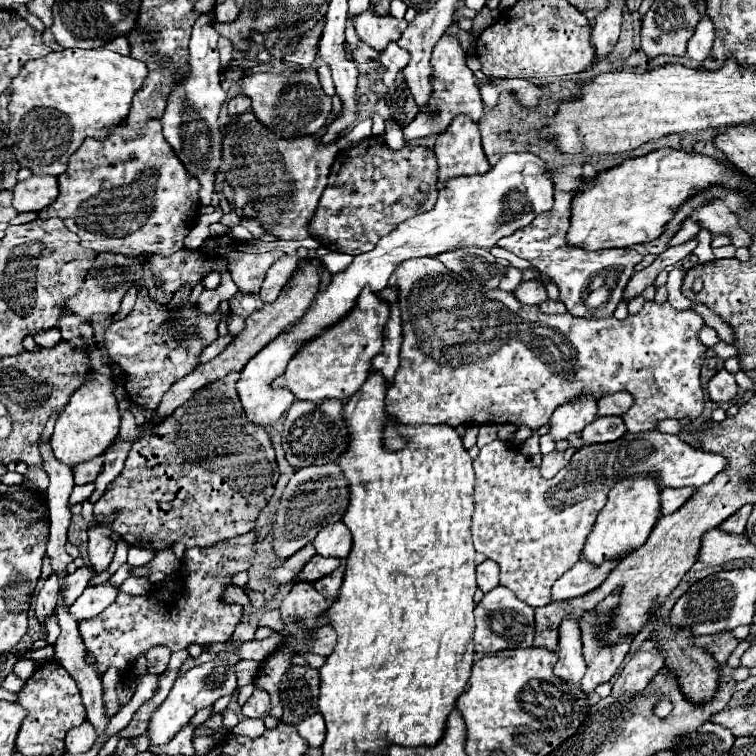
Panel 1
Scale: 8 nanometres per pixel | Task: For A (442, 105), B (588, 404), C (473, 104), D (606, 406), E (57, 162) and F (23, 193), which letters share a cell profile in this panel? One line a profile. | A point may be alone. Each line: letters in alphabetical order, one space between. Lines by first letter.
A C
B
D
E
F

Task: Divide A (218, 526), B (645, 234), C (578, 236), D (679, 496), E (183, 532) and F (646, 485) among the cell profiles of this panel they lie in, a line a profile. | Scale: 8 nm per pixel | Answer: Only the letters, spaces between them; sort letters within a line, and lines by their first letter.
A E
B C
D
F

